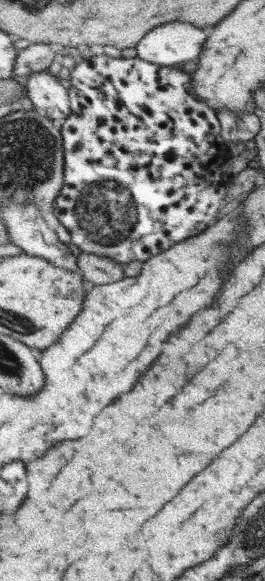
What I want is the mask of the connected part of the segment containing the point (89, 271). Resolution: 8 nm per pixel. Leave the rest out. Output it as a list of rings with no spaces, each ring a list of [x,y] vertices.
[[[82,252],[77,259],[85,280],[93,286],[118,282],[126,277],[124,264],[112,258]]]

